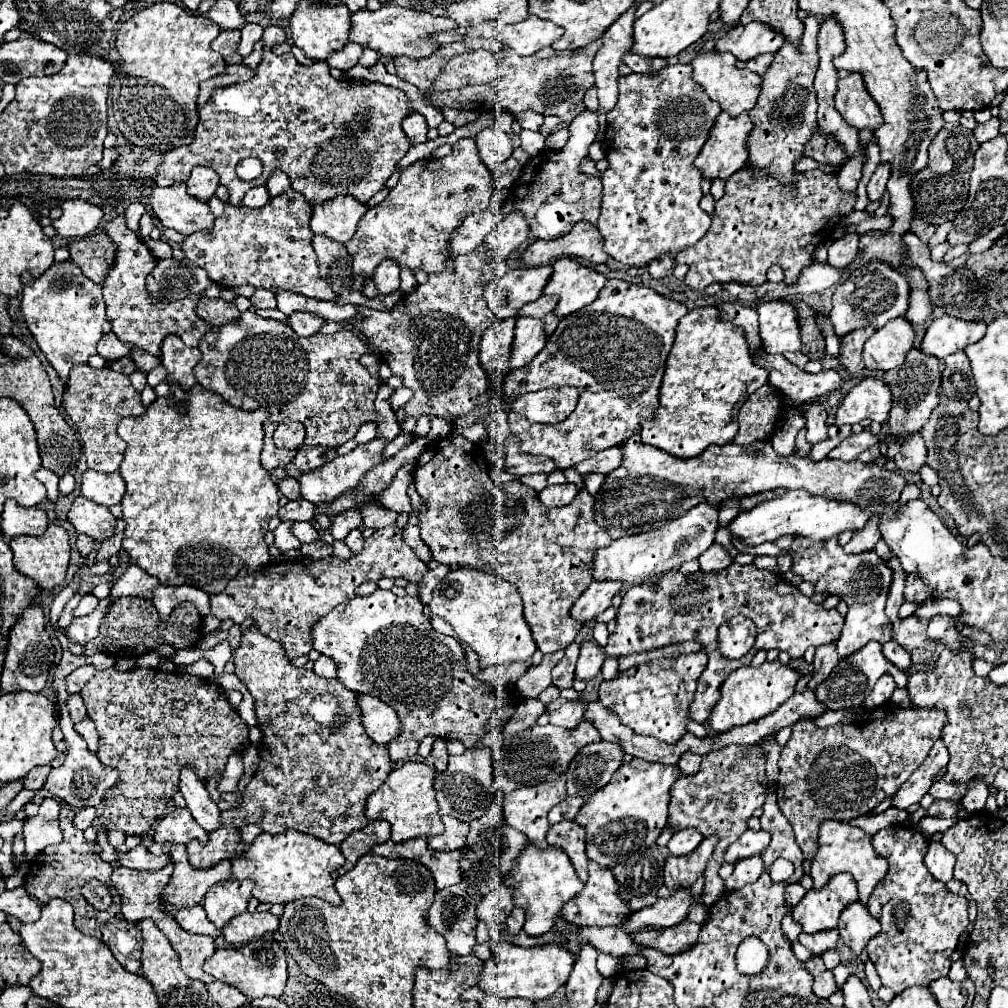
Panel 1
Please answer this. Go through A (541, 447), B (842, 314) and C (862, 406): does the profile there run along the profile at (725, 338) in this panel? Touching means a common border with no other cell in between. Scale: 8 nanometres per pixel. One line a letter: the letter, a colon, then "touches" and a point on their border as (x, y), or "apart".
A: touches (663, 372)
B: apart
C: apart

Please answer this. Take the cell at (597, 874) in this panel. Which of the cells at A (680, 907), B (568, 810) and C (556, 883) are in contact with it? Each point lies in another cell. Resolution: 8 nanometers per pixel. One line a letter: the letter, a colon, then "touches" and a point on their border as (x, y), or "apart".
A: touches (624, 919)
B: apart
C: touches (571, 898)

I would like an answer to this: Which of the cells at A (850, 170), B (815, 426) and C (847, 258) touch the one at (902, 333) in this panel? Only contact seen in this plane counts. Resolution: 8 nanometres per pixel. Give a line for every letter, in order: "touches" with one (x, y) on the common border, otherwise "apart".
A: apart
B: apart
C: apart

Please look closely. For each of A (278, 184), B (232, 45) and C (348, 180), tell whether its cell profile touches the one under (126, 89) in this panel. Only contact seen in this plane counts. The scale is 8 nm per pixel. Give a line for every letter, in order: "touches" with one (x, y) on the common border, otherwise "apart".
A: apart
B: touches (213, 48)
C: touches (192, 137)

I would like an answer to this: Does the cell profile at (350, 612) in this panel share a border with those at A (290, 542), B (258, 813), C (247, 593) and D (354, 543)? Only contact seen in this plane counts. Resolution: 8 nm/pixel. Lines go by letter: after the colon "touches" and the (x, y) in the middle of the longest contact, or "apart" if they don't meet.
A: apart
B: touches (346, 686)
C: touches (323, 616)
D: apart

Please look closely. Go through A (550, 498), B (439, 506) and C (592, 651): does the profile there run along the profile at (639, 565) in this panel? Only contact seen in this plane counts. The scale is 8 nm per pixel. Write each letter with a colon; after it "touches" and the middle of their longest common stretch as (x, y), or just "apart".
A: apart
B: touches (594, 558)
C: apart

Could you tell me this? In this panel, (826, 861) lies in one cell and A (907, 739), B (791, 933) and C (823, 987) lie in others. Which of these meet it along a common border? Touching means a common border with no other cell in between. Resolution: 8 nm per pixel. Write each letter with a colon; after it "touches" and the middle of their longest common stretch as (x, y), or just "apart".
A: touches (817, 833)
B: apart
C: apart

